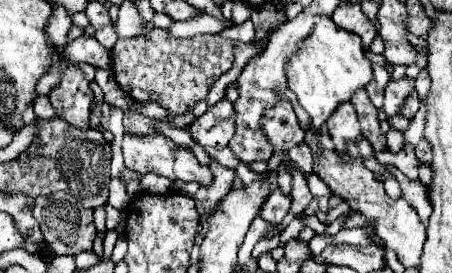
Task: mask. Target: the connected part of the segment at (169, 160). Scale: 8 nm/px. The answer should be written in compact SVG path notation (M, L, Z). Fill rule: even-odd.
M124 135L122 153L124 153L124 165L128 169L146 169L170 181L192 181L192 183L198 183L200 187L212 185L210 167L202 165L190 149L178 147L164 135Z

